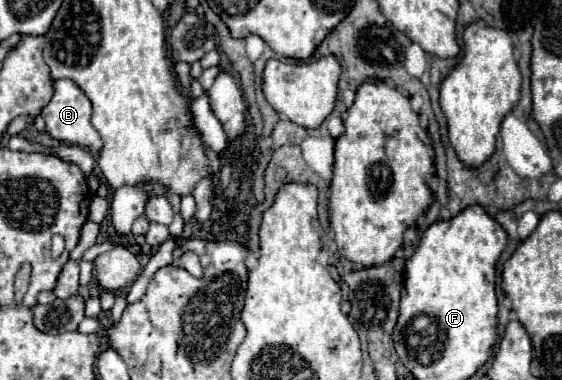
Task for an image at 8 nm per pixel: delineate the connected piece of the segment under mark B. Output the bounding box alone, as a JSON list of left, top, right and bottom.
[41,78,101,154]

